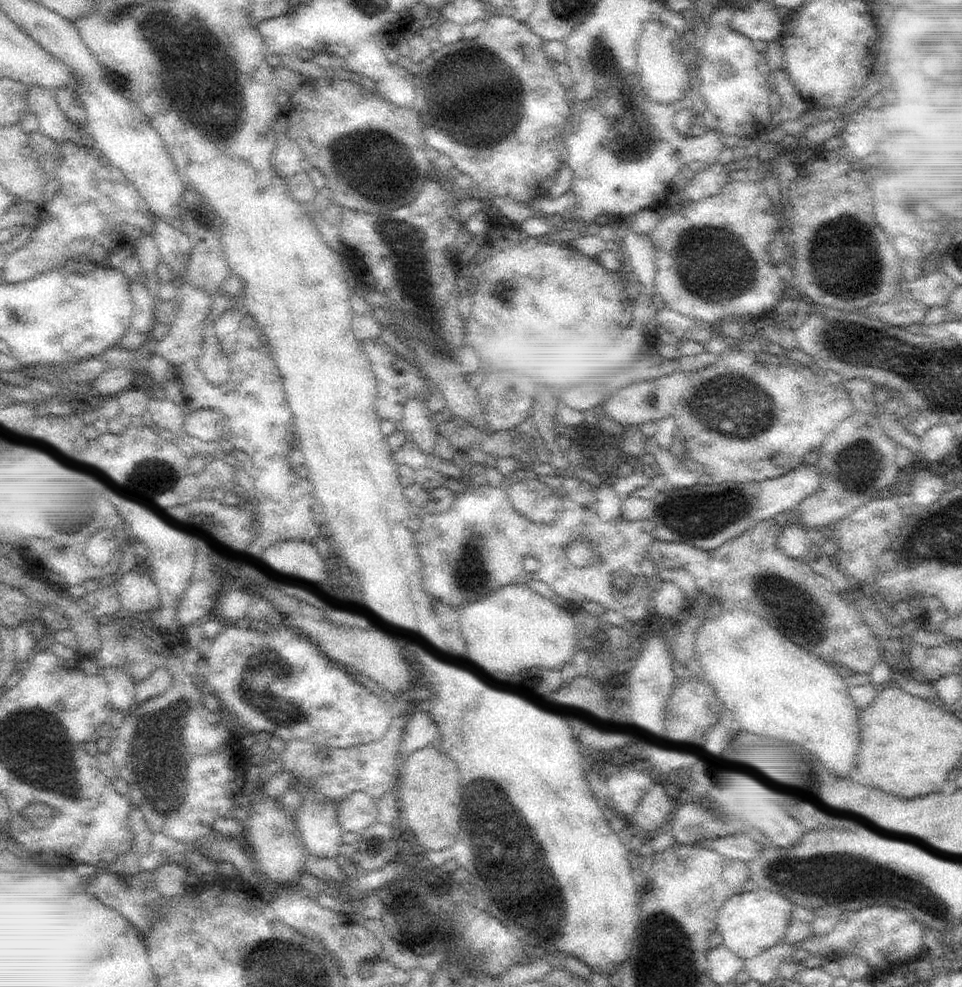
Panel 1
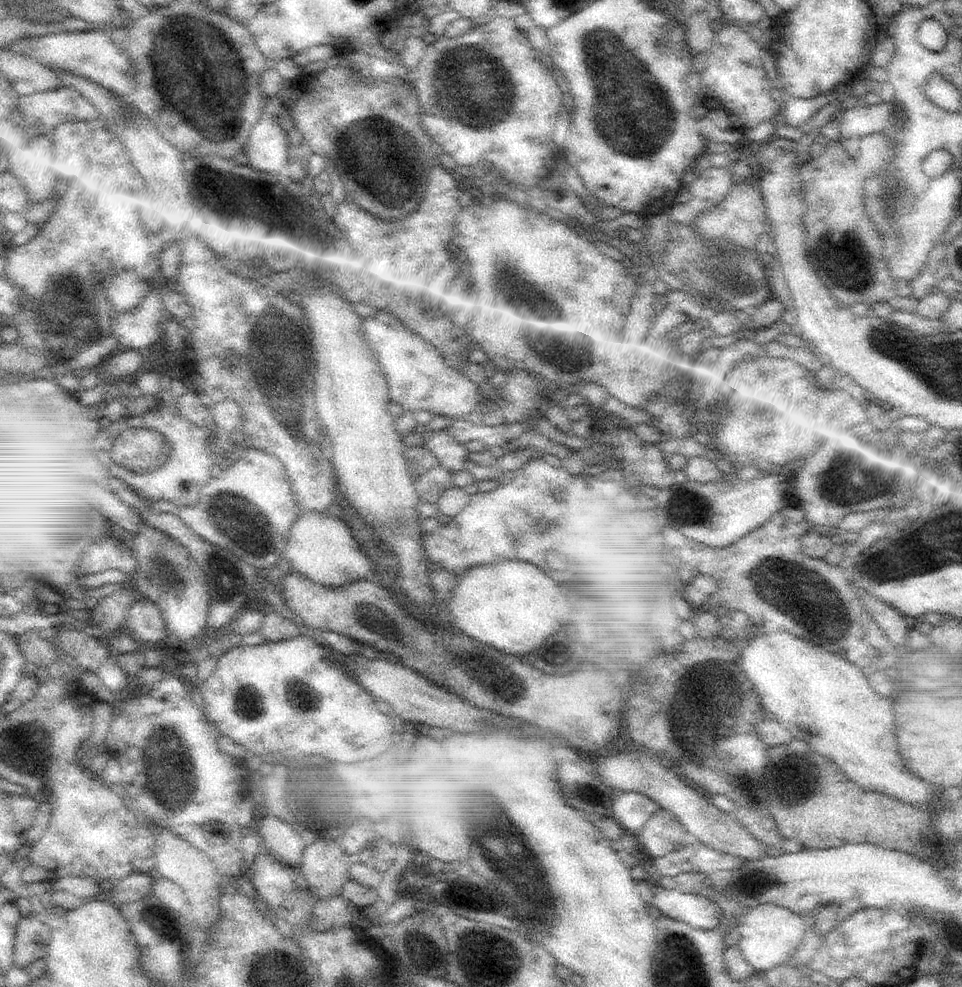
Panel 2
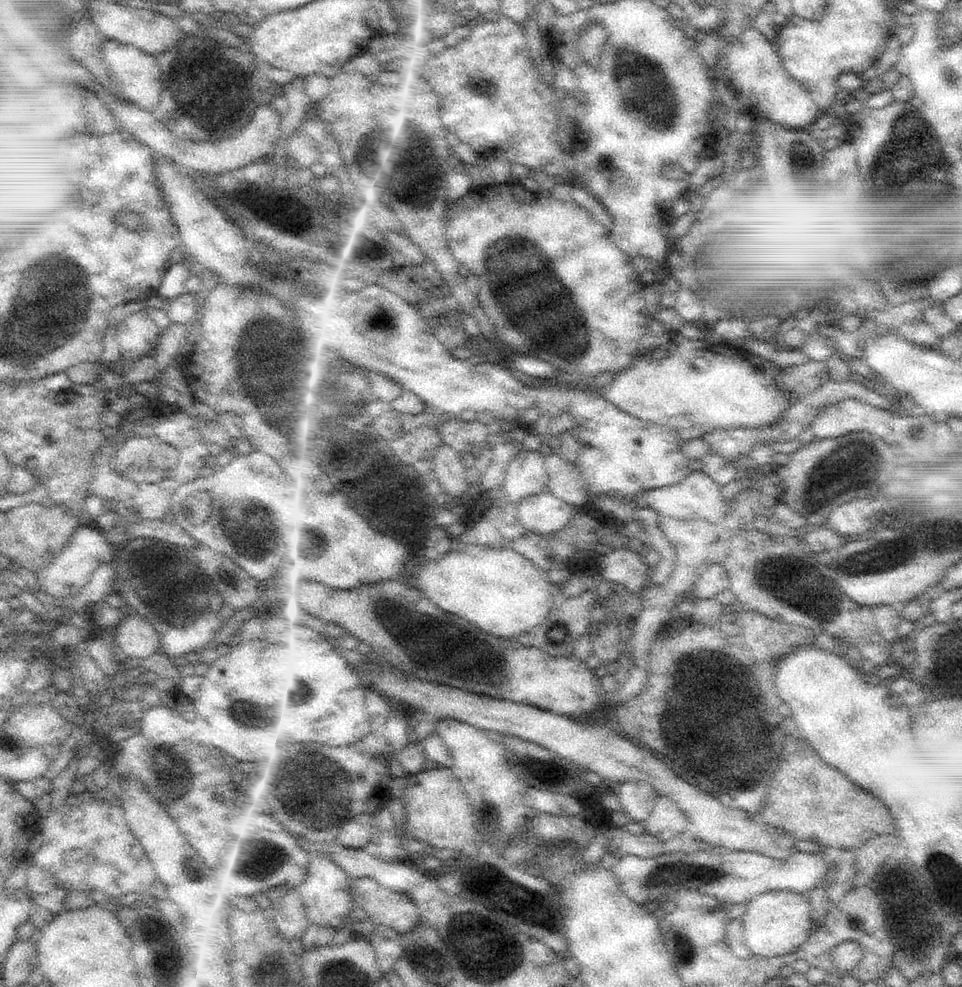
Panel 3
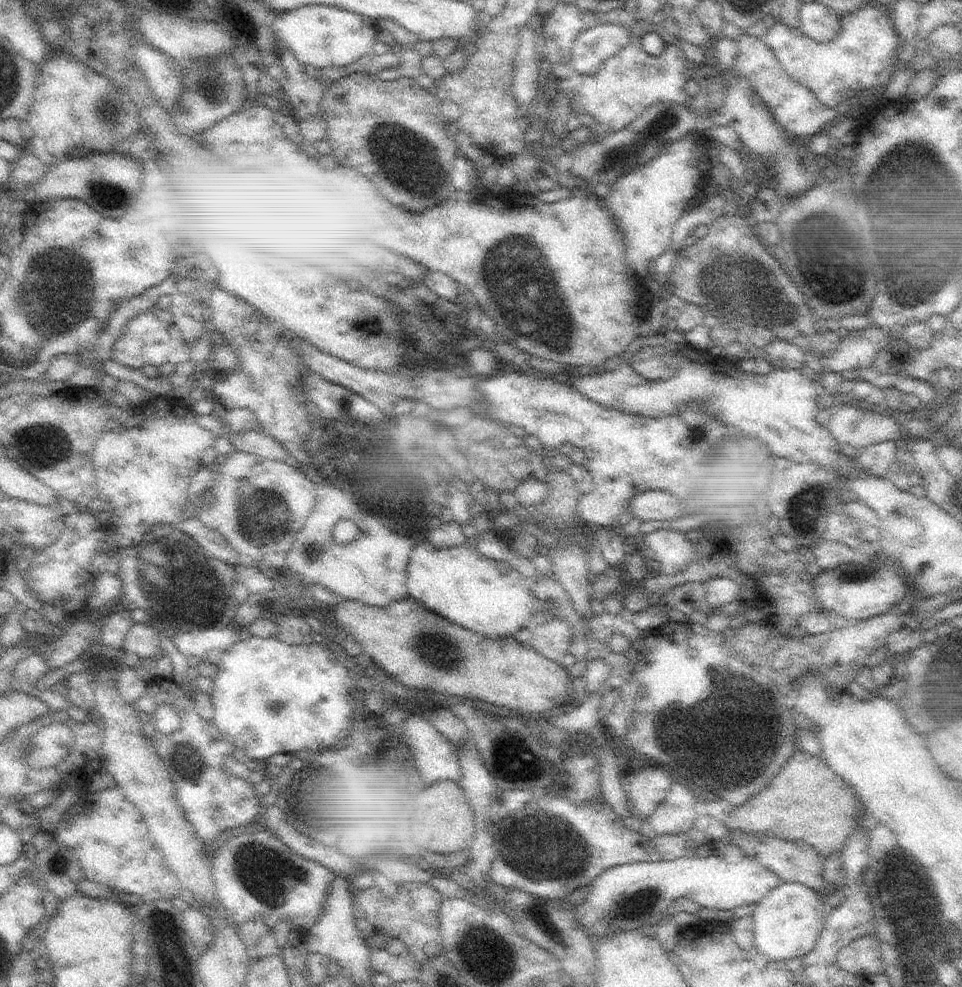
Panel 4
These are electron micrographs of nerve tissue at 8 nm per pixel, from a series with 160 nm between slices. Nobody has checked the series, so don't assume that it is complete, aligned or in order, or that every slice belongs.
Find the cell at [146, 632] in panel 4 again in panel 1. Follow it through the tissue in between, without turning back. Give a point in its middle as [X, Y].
[139, 594]

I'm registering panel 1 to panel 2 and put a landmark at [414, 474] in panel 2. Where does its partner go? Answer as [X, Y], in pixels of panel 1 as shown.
[401, 485]

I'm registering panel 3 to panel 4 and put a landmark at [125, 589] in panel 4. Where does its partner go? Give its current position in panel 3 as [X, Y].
[124, 596]

